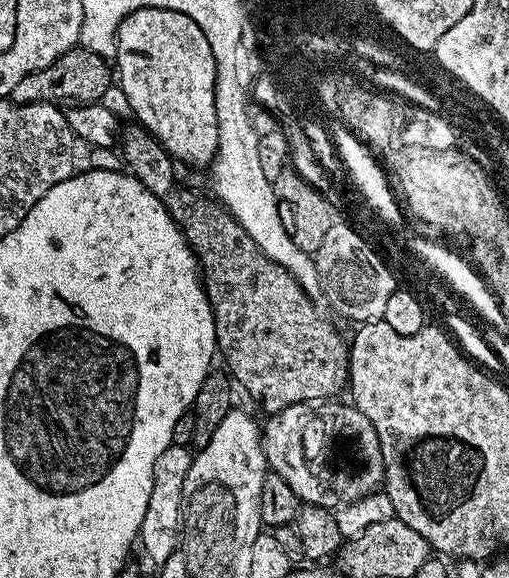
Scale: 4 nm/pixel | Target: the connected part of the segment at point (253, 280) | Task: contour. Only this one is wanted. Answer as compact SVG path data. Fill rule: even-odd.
M134 125L122 127L121 149L127 161L126 169L134 178L141 180L141 184L145 184L153 196L163 201L163 207L171 213L171 218L182 230L183 239L191 245L201 271L203 290L207 293L215 317L215 344L221 362L223 358L222 365L226 373L238 385L240 382L244 392L253 401L259 402L260 408L267 410L268 415L276 414L294 402L315 398L334 399L338 395L335 393L342 386L344 389L349 382L349 346L345 338L343 342L338 328L325 315L319 314L318 308L311 303L314 302L312 295L303 291L301 284L287 269L269 260L269 256L265 256L257 244L253 244L249 232L241 228L241 224L222 202L211 196L206 198L187 186L179 186L179 178L175 175L175 159L142 125Z

